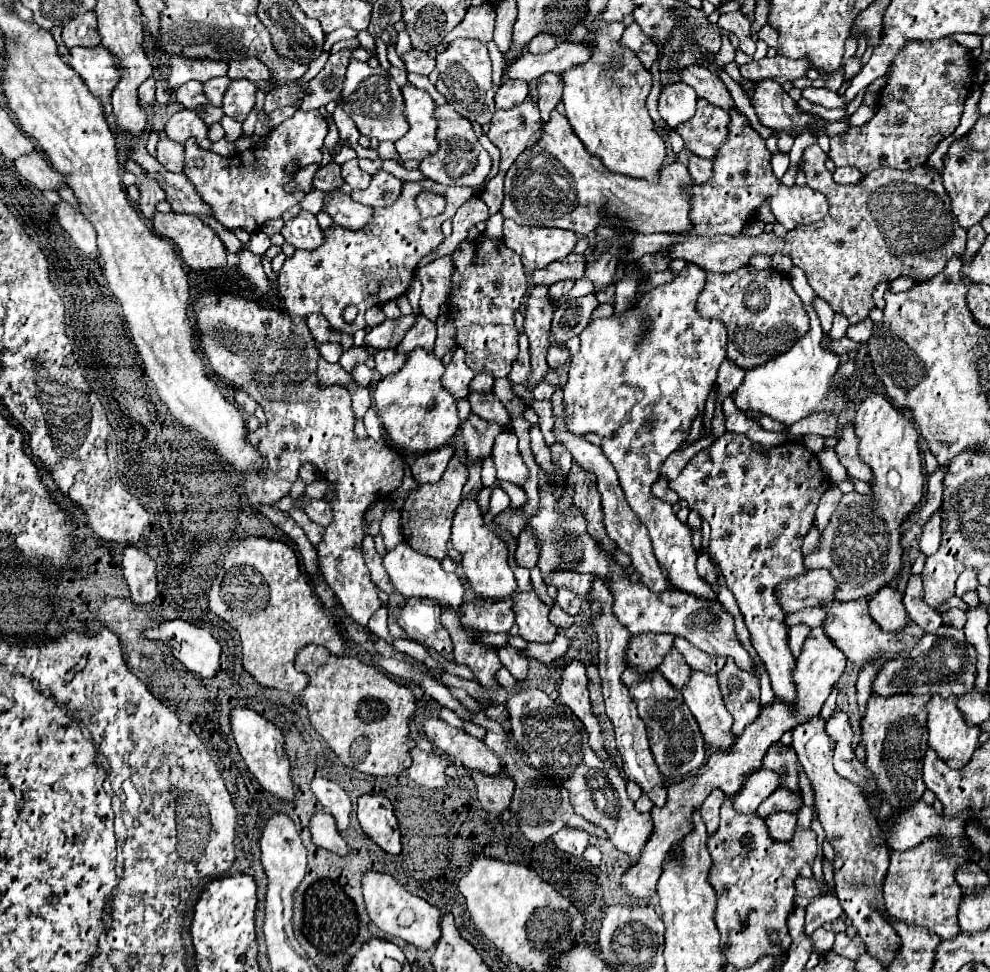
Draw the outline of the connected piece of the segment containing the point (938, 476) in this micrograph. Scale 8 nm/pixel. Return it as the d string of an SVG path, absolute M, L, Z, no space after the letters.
M938 467L930 477L928 477L928 483L926 483L926 499L922 503L922 507L918 511L914 511L908 521L901 527L902 533L910 529L912 523L918 523L918 525L924 525L942 505L942 481L944 481L944 475L946 475L946 467Z

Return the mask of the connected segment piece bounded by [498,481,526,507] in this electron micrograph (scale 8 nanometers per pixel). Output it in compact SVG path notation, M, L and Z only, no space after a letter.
M500 481L498 486L510 495L512 507L520 507L522 503L526 503L526 493L522 491L522 487L516 487L516 485L512 485L512 483L506 481Z

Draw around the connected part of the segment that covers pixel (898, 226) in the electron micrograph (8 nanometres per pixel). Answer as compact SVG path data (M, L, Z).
M812 145L804 151L804 175L806 184L813 190L826 194L829 201L828 215L812 225L802 225L786 233L784 239L778 239L774 233L760 233L758 237L738 235L738 237L680 237L674 245L660 251L662 255L670 259L684 259L686 263L694 263L704 267L706 271L714 273L730 273L744 265L748 265L752 255L774 255L774 253L788 253L796 267L806 271L810 287L822 297L834 313L844 315L850 323L864 321L874 307L872 291L880 281L898 279L902 275L918 279L918 283L928 281L936 277L940 271L944 271L948 259L952 255L962 257L966 249L966 231L956 223L956 217L952 215L948 195L942 185L942 175L938 171L926 171L926 167L916 167L908 171L898 171L892 167L880 167L872 173L868 173L858 185L838 185L832 181L832 173L824 167L826 153Z

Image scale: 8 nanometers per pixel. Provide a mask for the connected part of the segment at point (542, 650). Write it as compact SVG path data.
M558 633L558 637L548 643L548 645L542 645L542 643L528 643L524 649L522 649L522 655L526 659L536 659L544 665L554 665L558 663L560 659L564 659L566 651L570 647L570 639L564 637L562 633Z

